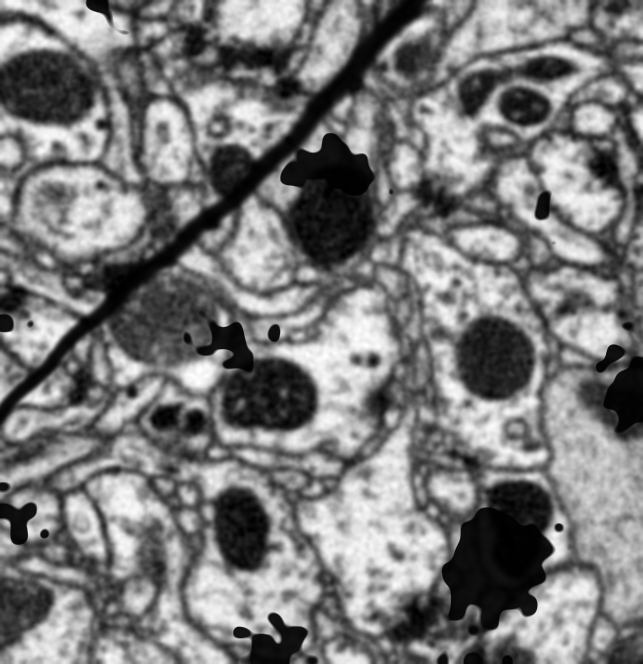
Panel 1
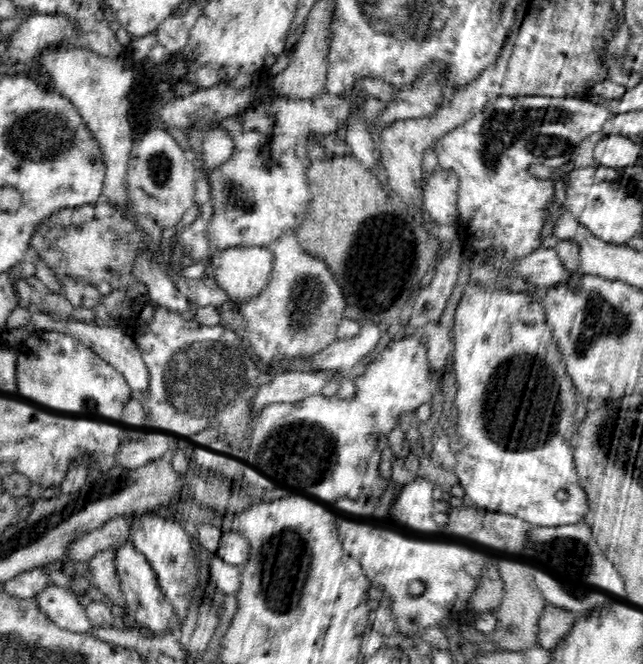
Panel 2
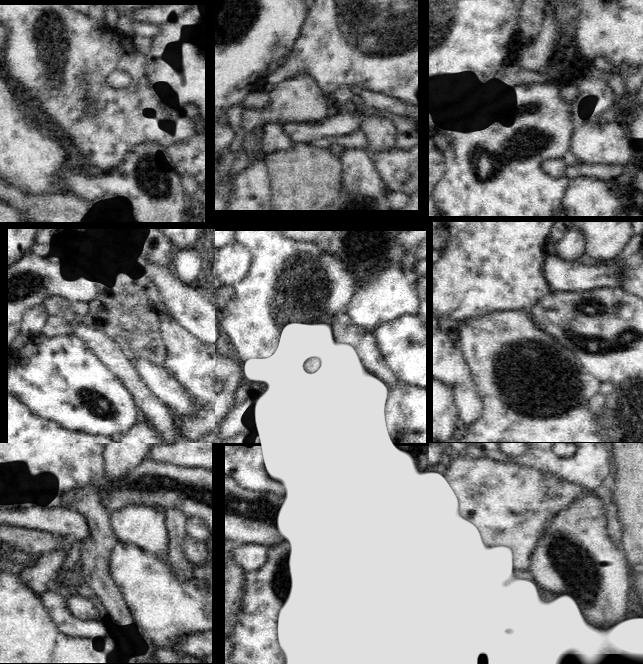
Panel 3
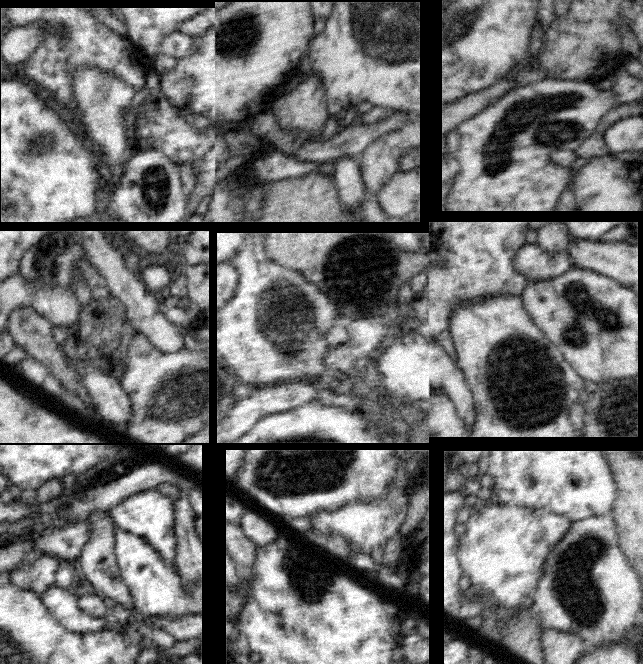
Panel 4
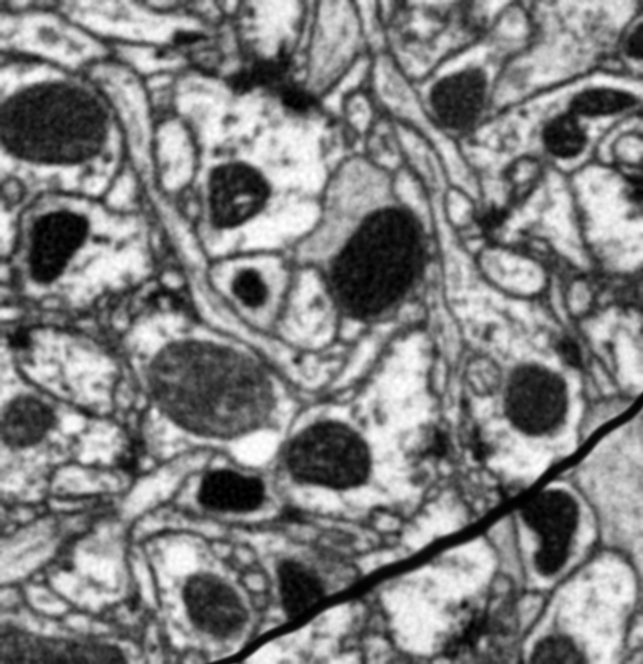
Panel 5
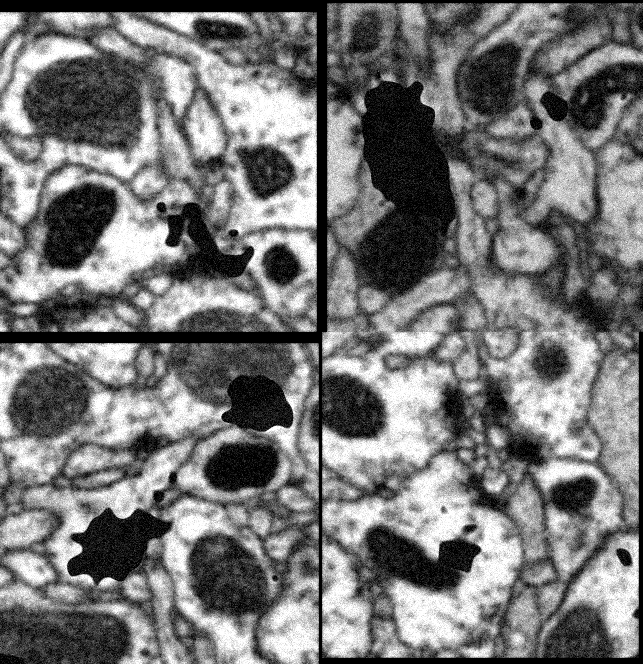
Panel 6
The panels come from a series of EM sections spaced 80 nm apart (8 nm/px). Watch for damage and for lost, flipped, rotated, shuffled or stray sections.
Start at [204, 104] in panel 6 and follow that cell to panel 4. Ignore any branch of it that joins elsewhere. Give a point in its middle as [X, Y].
[149, 197]

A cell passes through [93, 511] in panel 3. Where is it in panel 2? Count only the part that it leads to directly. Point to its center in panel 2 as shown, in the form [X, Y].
[105, 575]

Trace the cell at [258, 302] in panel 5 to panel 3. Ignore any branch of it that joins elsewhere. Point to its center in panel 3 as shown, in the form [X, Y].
[231, 262]

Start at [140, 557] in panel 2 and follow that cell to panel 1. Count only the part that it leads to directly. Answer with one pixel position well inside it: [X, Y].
[83, 522]

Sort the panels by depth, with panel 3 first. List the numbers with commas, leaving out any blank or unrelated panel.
3, 4, 2, 1, 5, 6

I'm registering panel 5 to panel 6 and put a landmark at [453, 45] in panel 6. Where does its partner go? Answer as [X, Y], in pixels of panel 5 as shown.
[419, 62]

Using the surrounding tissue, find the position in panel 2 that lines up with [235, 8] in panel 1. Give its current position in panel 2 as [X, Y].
[222, 27]

